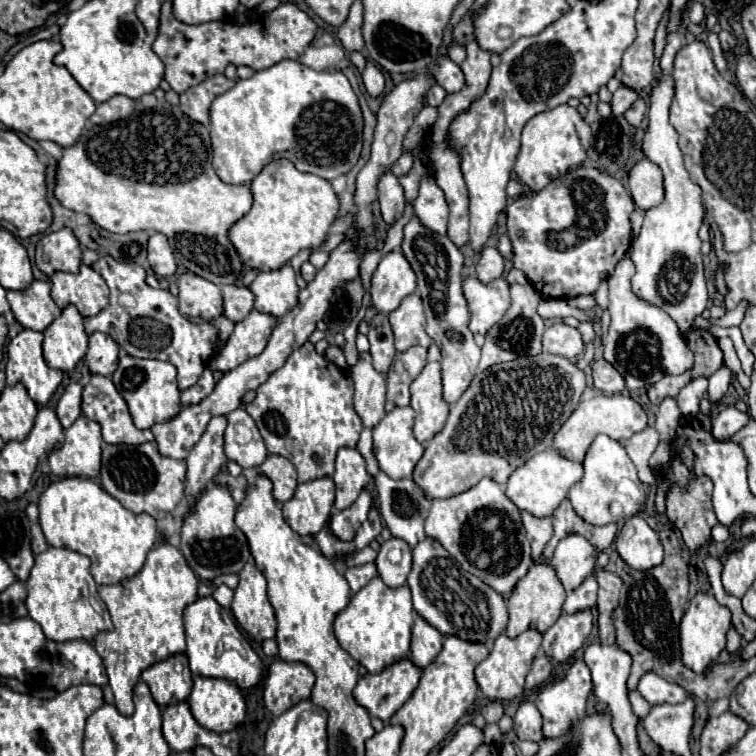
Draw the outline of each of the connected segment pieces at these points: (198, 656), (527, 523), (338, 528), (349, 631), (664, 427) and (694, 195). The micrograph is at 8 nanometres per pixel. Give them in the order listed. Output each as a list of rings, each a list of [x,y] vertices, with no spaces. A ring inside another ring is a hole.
[[[205,596],[205,598],[197,598],[193,604],[189,604],[185,608],[185,634],[187,634],[187,656],[189,656],[189,668],[193,674],[201,674],[201,676],[211,676],[211,678],[227,678],[231,682],[235,682],[241,690],[251,690],[259,678],[261,678],[261,660],[255,654],[255,650],[249,646],[249,642],[243,638],[239,626],[233,622],[231,614],[213,598],[213,596]],[[231,634],[237,640],[245,642],[245,650],[247,650],[247,658],[239,656],[237,652],[223,652],[217,654],[217,644],[219,640]]]
[[[521,512],[523,516],[523,526],[527,530],[527,536],[531,540],[531,548],[533,548],[533,560],[541,560],[541,552],[545,548],[545,544],[551,540],[553,536],[553,526],[551,526],[551,518],[537,518],[529,512]]]
[[[365,488],[359,498],[347,508],[347,510],[341,510],[341,512],[333,512],[331,516],[331,530],[337,538],[341,540],[351,540],[357,532],[357,528],[367,520],[367,514],[373,506],[373,496],[371,492]]]
[[[379,576],[351,596],[347,608],[335,618],[335,636],[339,644],[371,674],[381,672],[385,666],[409,656],[409,640],[413,628],[413,604],[409,586],[389,588]]]
[[[665,398],[657,408],[657,420],[655,420],[655,430],[659,432],[663,442],[673,440],[673,432],[677,430],[679,422],[681,422],[681,410],[675,398]]]
[[[685,24],[679,26],[677,32],[667,36],[665,52],[661,58],[663,78],[659,84],[653,84],[651,92],[651,108],[649,108],[649,128],[643,138],[643,154],[661,166],[665,176],[665,200],[645,212],[643,228],[637,238],[633,238],[631,246],[631,260],[637,268],[631,284],[633,294],[641,300],[661,308],[667,312],[679,326],[683,334],[687,334],[693,328],[693,322],[701,312],[707,308],[709,294],[707,294],[707,280],[703,270],[703,256],[701,256],[701,240],[697,236],[705,208],[701,204],[701,188],[695,184],[685,166],[683,166],[683,154],[677,146],[677,130],[669,122],[669,106],[673,98],[673,58],[677,50],[681,48],[681,38],[685,32]]]

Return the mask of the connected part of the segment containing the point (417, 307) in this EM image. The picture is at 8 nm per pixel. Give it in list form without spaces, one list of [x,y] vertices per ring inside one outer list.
[[[417,294],[407,296],[395,312],[389,314],[389,322],[395,334],[395,348],[399,352],[419,344],[419,346],[429,346],[433,340],[425,332],[425,312],[423,312],[423,302]]]

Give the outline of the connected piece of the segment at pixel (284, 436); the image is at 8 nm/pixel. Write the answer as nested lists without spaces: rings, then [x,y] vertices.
[[[311,342],[291,352],[285,364],[257,388],[255,400],[243,408],[255,420],[267,450],[285,456],[295,466],[299,482],[331,476],[337,450],[343,446],[355,448],[363,430],[363,422],[353,408],[353,378],[349,370],[317,354]]]

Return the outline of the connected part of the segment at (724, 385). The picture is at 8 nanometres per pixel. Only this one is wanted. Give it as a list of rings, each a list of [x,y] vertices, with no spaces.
[[[723,364],[715,374],[709,376],[709,396],[711,396],[711,402],[717,402],[719,398],[725,396],[727,388],[729,388],[729,382],[731,382],[731,376],[733,376],[733,372],[729,370],[727,364]]]

